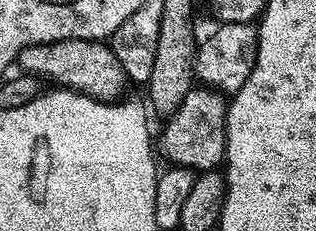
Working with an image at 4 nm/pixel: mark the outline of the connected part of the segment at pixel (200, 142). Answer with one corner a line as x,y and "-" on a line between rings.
205,87
191,89
177,111
165,118
166,126
158,137
157,152
162,152
170,160
167,162
179,169
217,170
226,155
226,106
223,96
213,90

